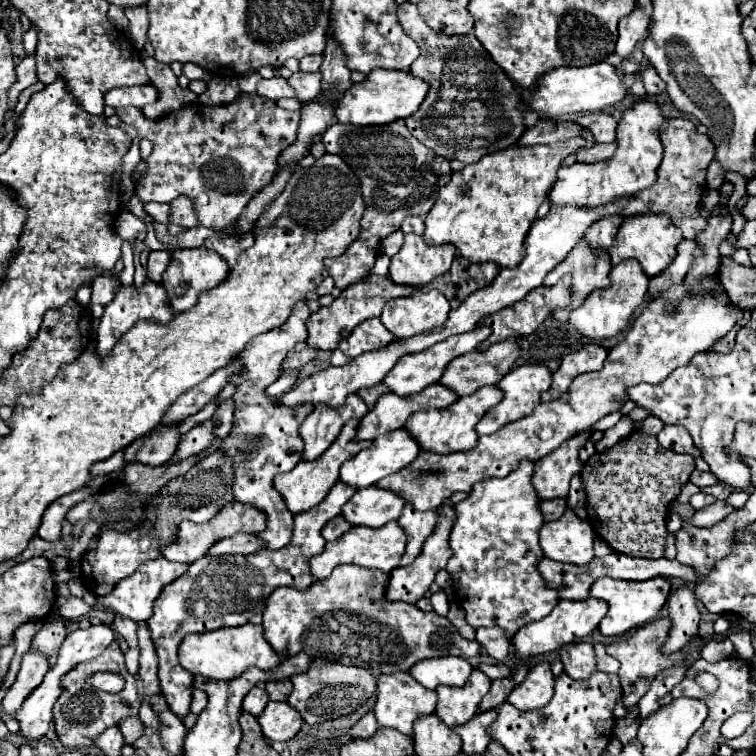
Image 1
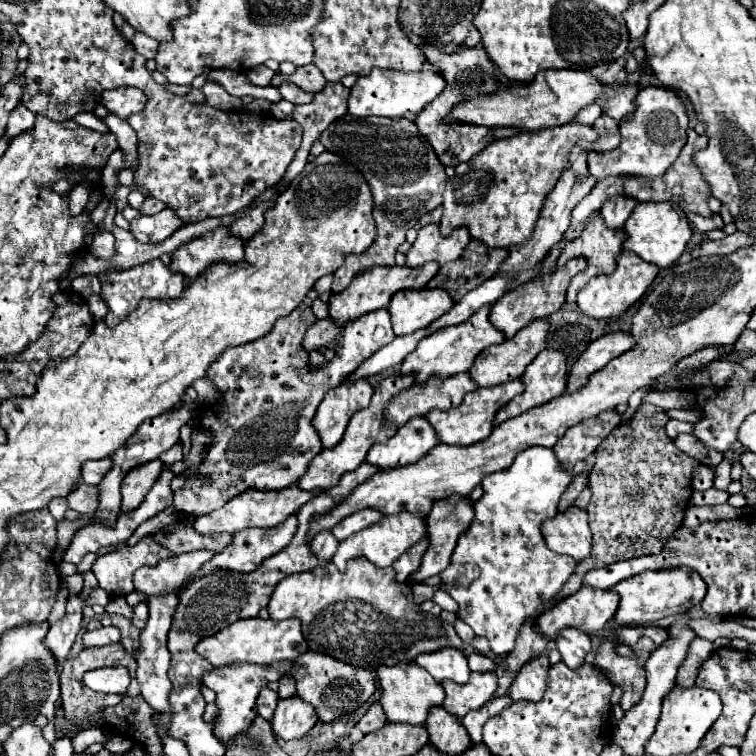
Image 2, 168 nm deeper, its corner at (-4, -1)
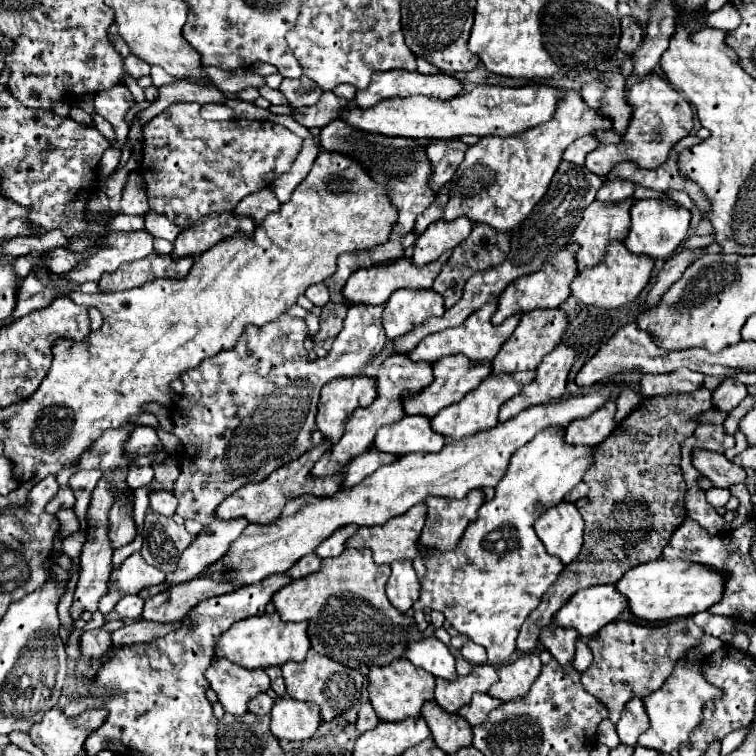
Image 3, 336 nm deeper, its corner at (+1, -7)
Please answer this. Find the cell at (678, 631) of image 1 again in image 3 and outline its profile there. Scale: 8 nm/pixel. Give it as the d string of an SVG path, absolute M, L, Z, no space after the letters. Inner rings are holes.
M631 699L621 711L617 723L617 733L623 745L637 745L637 737L647 731L647 711L643 709L643 699Z

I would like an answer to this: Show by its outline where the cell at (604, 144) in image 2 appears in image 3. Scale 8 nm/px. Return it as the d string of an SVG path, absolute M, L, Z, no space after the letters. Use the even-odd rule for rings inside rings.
M587 135L587 137L581 137L577 139L575 143L571 143L567 149L565 149L565 155L563 159L569 161L569 163L585 163L585 155L591 153L595 147L599 147L601 141L595 137L595 135Z

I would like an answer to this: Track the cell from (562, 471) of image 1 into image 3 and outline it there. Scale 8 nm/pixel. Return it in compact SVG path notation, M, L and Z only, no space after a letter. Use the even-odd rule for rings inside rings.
M609 401L607 405L597 409L597 413L593 413L591 417L573 421L571 425L567 425L563 441L569 445L597 445L597 443L601 443L617 427L615 411L617 411L615 403Z

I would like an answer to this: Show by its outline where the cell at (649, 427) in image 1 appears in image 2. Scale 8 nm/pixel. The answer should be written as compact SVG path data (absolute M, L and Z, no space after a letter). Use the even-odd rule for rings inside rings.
M670 419L668 427L666 427L670 439L676 439L680 433L692 433L692 429L694 429L692 423L682 423L682 421L676 421L676 419Z

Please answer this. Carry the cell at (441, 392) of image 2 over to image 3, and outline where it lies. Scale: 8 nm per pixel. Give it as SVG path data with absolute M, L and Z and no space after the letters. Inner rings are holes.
M443 357L443 361L435 361L433 363L433 381L417 391L417 393L405 393L403 395L403 411L405 415L425 415L425 417L435 417L441 409L459 403L469 391L477 389L479 383L483 383L483 379L491 373L491 361L483 361L483 363L473 363L467 361L467 357Z

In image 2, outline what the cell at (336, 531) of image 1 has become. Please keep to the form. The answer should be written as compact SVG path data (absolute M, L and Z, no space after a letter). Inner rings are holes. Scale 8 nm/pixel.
M322 531L320 535L316 535L316 539L310 543L312 555L316 555L320 561L330 561L336 553L338 541L332 537L330 531Z

